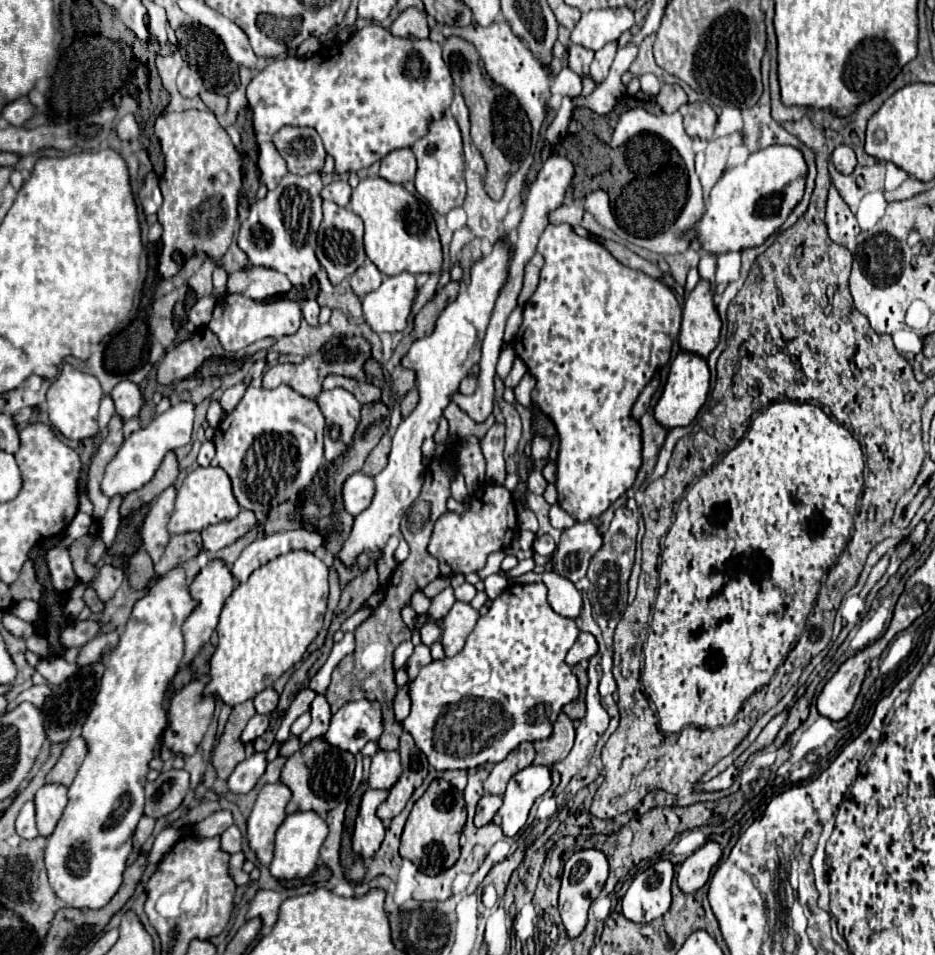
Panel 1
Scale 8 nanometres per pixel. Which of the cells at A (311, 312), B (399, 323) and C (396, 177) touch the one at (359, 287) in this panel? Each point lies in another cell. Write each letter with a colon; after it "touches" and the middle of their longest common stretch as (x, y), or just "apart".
A: apart
B: touches (374, 289)
C: apart

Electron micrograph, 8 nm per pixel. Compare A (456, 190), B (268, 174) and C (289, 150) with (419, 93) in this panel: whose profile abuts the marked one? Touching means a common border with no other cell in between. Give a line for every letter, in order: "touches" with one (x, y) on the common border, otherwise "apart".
A: touches (428, 127)
B: touches (264, 141)
C: touches (305, 126)

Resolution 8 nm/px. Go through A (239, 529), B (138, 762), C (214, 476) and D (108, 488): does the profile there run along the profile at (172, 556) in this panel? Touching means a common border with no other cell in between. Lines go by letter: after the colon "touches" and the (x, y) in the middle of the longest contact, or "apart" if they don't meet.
A: touches (201, 540)
B: touches (169, 569)
C: touches (185, 532)
D: apart

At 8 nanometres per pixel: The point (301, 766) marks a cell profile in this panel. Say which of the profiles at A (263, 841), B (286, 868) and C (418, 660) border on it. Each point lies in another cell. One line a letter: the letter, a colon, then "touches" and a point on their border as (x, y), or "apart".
A: touches (291, 795)
B: touches (308, 810)
C: apart

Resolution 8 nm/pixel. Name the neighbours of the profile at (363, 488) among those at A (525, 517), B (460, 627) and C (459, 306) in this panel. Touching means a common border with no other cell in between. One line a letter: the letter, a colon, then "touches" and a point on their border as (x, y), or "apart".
A: apart
B: apart
C: touches (372, 498)

